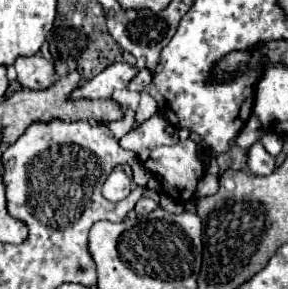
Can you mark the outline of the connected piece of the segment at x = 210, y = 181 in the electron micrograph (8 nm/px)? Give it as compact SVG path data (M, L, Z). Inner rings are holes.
M206 173L203 179L199 181L199 187L197 187L195 195L197 195L197 197L207 197L207 195L213 195L218 189L219 177Z

